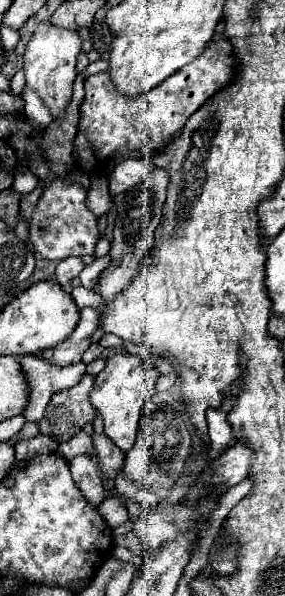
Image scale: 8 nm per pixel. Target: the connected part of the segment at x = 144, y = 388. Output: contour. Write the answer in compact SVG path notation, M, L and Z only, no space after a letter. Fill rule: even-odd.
M116 353L106 361L106 369L96 375L94 393L90 393L90 401L96 407L96 411L104 417L104 433L112 439L114 445L118 445L124 453L132 449L136 427L140 419L142 405L150 395L156 391L156 379L160 377L160 371L156 367L146 367L146 363L138 355L130 353ZM126 425L126 427L120 427Z

